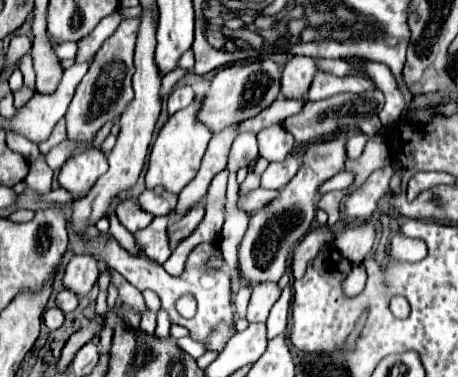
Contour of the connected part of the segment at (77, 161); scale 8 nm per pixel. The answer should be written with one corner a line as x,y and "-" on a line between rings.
86,148
84,152
66,160
58,174
58,182
62,188
82,198
104,172
106,154
100,148

